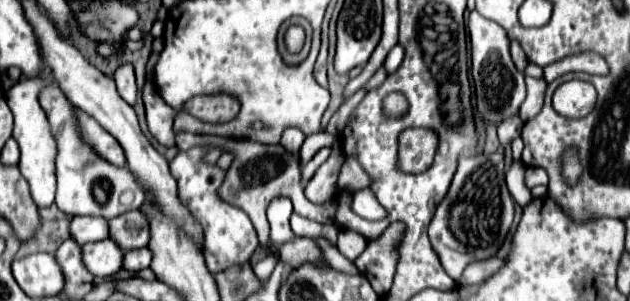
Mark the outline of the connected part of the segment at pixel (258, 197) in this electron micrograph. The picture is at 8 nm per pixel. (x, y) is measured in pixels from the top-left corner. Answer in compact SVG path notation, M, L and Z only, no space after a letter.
M179 133L177 135L177 143L201 143L201 145L209 145L209 147L219 147L227 153L233 153L233 163L227 169L225 181L221 183L221 187L217 189L217 195L221 197L221 201L243 209L253 227L257 229L259 241L267 243L269 241L269 225L267 225L267 205L271 203L271 197L277 195L285 195L293 201L295 213L301 213L307 219L325 223L325 221L333 221L333 215L337 210L337 204L334 200L324 205L311 205L311 201L307 201L307 197L303 195L303 187L301 187L301 167L299 167L299 159L291 153L287 153L281 145L261 145L261 143L251 143L251 141L239 141L239 139L225 139L225 137L211 137L211 135L193 135L193 133Z

